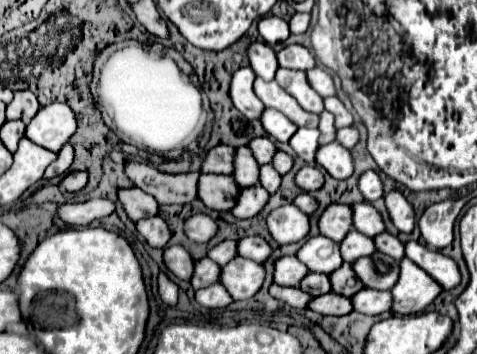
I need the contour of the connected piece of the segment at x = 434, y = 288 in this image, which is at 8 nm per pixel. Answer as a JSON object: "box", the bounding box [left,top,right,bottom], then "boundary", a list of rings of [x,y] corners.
{"box":[390,258,442,314],"boundary":[[[404,258],[400,262],[400,282],[396,282],[396,286],[390,292],[394,296],[392,310],[396,314],[418,314],[418,312],[426,310],[426,306],[432,304],[440,296],[442,286],[430,274],[426,274],[420,266],[416,266],[410,258]]]}

